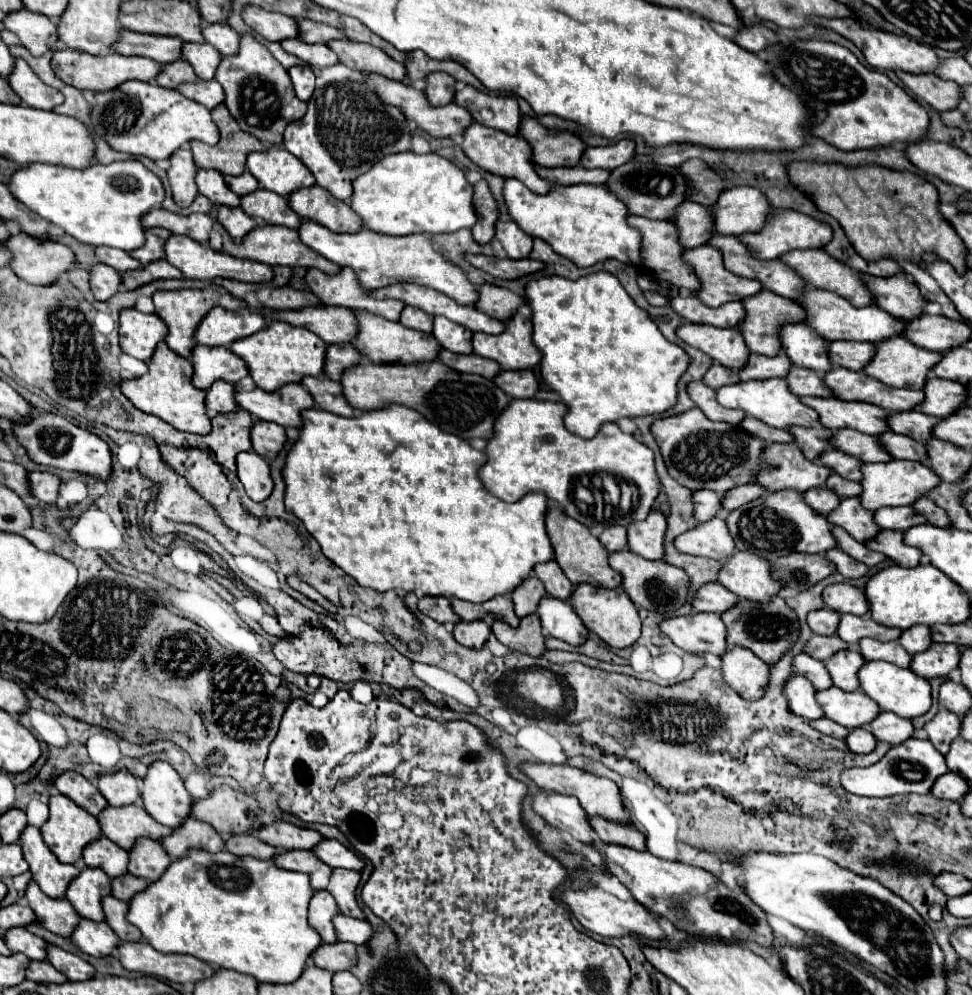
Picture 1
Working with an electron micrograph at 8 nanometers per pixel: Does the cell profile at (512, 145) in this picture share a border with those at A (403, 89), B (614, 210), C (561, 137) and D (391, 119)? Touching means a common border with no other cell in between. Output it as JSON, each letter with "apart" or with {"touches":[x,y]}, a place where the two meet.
{"A":{"touches":[466,127]},"B":{"touches":[527,186]},"C":{"touches":[528,146]},"D":"apart"}

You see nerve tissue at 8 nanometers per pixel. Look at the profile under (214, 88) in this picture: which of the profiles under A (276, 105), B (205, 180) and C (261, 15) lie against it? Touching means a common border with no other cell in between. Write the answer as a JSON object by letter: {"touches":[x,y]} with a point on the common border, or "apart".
{"A":{"touches":[221,87]},"B":"apart","C":"apart"}

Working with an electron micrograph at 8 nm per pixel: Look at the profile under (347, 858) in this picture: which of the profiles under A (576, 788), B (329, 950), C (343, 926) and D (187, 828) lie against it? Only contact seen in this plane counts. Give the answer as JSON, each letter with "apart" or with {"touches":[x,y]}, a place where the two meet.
{"A":"apart","B":"apart","C":"apart","D":"apart"}

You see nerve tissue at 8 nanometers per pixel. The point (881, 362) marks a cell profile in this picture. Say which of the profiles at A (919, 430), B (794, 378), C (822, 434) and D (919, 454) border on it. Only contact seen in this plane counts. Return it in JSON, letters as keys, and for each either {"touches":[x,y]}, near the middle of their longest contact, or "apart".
{"A":"apart","B":"apart","C":"apart","D":"apart"}

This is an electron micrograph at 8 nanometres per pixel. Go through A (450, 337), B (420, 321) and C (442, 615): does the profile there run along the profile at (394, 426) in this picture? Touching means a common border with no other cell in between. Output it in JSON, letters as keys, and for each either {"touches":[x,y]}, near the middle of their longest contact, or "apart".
{"A":"apart","B":"apart","C":{"touches":[437,596]}}

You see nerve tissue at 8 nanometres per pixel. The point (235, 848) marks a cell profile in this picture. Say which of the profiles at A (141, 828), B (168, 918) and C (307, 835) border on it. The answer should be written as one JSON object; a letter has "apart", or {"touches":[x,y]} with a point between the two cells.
{"A":"apart","B":{"touches":[246,856]},"C":{"touches":[264,842]}}

